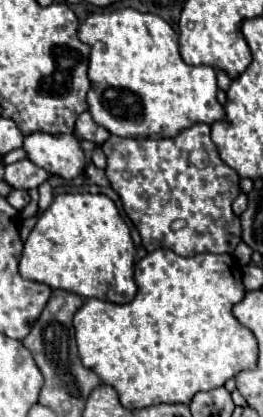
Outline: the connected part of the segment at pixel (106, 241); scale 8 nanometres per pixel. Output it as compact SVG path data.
M75 193L55 197L49 209L39 215L37 225L25 241L19 273L51 289L63 289L111 303L129 303L137 295L133 265L135 245L131 231L115 203L107 195Z

